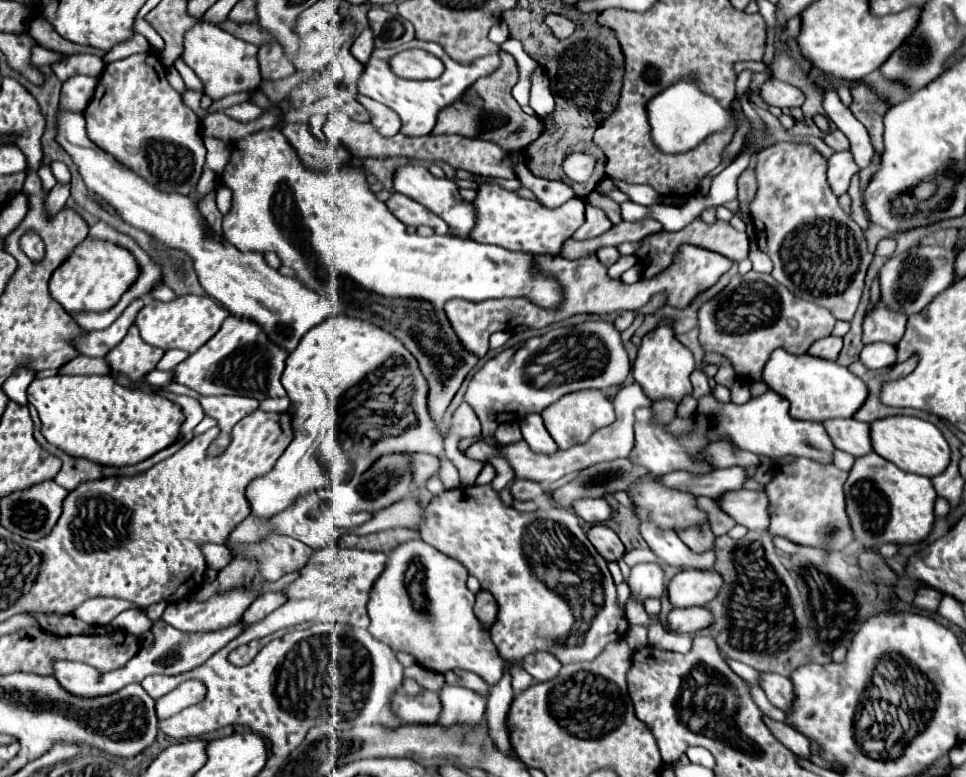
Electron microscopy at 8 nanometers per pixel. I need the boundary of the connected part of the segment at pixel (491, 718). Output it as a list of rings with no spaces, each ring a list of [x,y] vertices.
[[[506,663],[504,677],[494,687],[490,687],[488,707],[486,707],[486,721],[488,721],[488,727],[490,727],[490,735],[492,735],[494,743],[500,749],[504,749],[506,753],[510,751],[510,741],[508,741],[508,733],[504,731],[504,719],[508,715],[512,701],[514,701],[512,677],[510,677],[510,665]]]

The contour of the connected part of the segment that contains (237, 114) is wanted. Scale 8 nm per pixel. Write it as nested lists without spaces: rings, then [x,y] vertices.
[[[244,103],[244,105],[234,105],[234,107],[228,107],[224,109],[224,113],[236,121],[252,121],[256,117],[262,115],[262,109],[258,105],[252,105],[252,103]]]

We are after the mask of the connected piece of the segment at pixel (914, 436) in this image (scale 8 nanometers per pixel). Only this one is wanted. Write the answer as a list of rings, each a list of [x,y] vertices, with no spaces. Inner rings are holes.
[[[886,417],[872,423],[872,447],[874,451],[898,465],[900,469],[924,477],[940,475],[950,463],[950,447],[936,425],[918,417]]]

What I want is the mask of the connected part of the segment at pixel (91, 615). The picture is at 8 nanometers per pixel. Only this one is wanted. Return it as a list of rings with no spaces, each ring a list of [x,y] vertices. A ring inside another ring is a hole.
[[[92,597],[84,601],[84,605],[76,607],[74,617],[90,623],[90,625],[108,625],[118,613],[124,609],[134,607],[130,601],[124,599],[114,599],[114,597]]]

